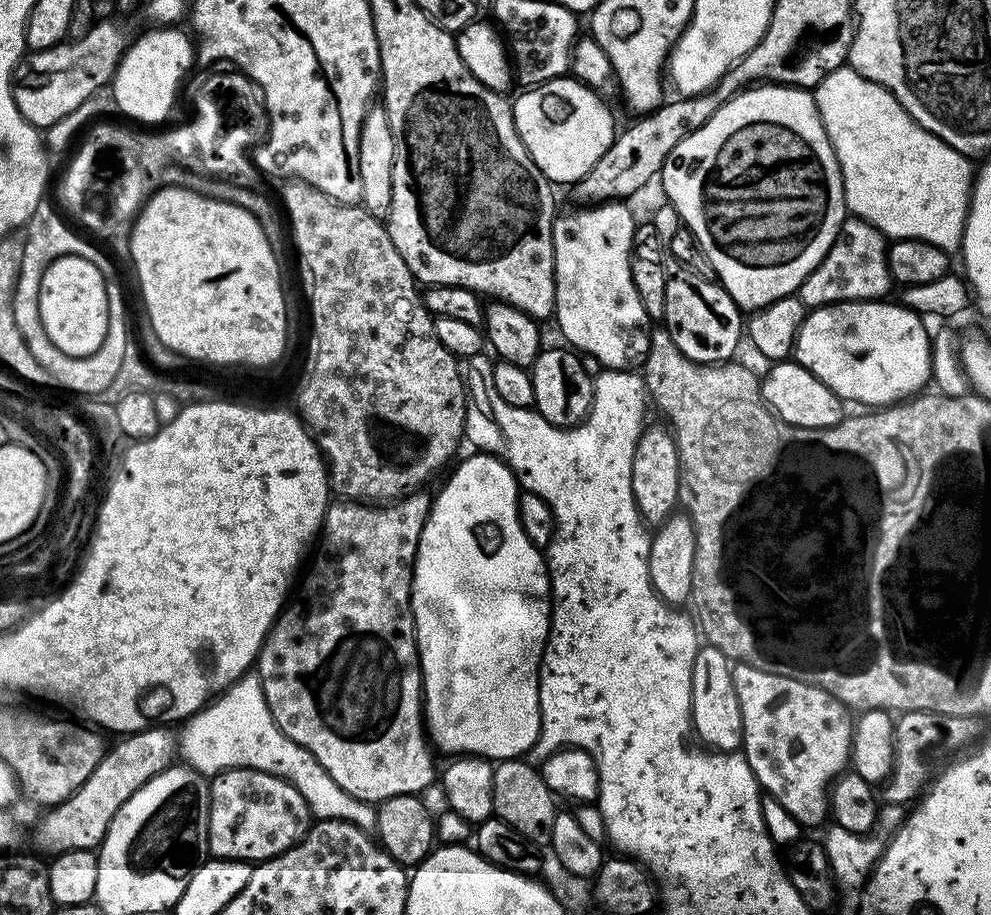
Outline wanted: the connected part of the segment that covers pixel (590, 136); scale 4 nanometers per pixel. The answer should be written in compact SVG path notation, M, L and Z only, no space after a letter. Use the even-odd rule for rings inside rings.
M561 78L548 81L542 90L524 90L524 93L514 100L516 133L526 146L530 158L536 163L536 169L553 185L576 184L583 176L585 179L617 137L616 120L600 98L602 98L601 93L589 88L583 81Z

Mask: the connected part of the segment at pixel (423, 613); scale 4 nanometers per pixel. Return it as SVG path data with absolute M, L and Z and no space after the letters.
M474 454L456 468L444 490L437 494L432 512L427 513L420 541L416 547L416 563L412 574L412 620L416 624L416 650L420 658L422 677L422 703L427 735L437 749L452 754L478 756L489 762L514 760L531 753L540 739L540 682L538 665L542 660L545 644L550 635L550 577L541 549L526 538L520 521L520 498L522 489L507 464L498 462L491 454Z

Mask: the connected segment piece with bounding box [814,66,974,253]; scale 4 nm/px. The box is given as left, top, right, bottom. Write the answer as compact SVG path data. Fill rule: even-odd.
M850 66L835 68L826 78L822 78L822 82L814 89L814 99L816 101L816 110L820 113L820 120L824 124L824 136L830 145L831 155L833 152L836 155L837 162L840 163L838 176L842 181L842 200L843 203L844 200L848 203L849 210L856 215L853 217L859 218L865 224L872 224L879 232L884 233L885 237L891 238L893 241L921 240L923 244L930 244L941 253L952 252L955 248L957 251L964 243L964 227L968 221L968 206L974 183L973 161L969 157L960 155L950 145L944 144L934 134L927 132L925 128L918 127L908 117L908 112L905 108L893 98L892 93L887 92L882 85L870 82L865 76L859 76Z

